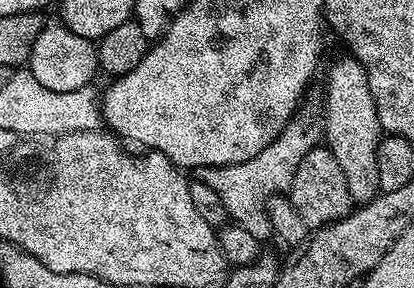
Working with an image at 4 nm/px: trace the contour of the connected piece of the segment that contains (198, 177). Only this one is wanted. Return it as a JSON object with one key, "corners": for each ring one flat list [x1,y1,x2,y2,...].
{"corners":[[298,115,287,123,284,131,280,131,276,139,272,139,272,143,268,143,268,147,260,151,260,155,235,165,209,165,203,169,196,169,193,170,192,177,195,181,207,184,216,193,218,203,225,207,227,216,233,224,244,227,244,231,252,231,252,235,256,235,259,239,266,239,271,236,270,220,266,214,266,206,270,204,270,198,285,194,289,190,292,179,296,179,296,167,300,167,304,155,308,155,308,151,315,148,315,145,314,133,310,130,309,123,302,118,302,115]]}

